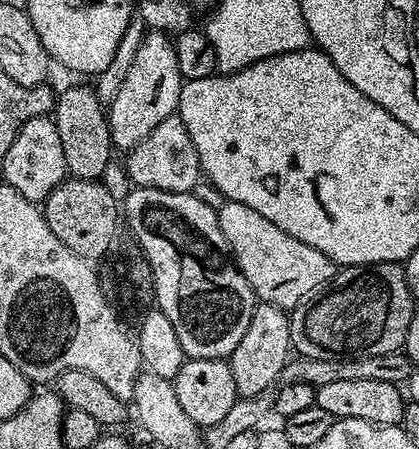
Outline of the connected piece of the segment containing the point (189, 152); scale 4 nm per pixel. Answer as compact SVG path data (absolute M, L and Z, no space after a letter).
M174 115L163 119L147 139L143 139L134 149L128 150L125 169L129 172L132 184L137 187L151 187L176 193L191 193L198 187L197 180L202 180L199 155L187 127L183 127L180 116Z

